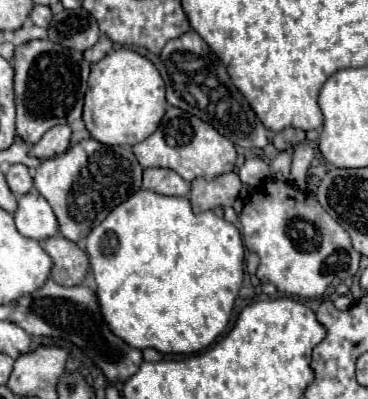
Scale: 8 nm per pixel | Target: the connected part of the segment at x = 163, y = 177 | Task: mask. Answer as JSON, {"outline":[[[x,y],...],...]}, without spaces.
{"outline":[[[145,169],[143,171],[143,189],[149,189],[161,195],[185,197],[191,191],[191,185],[171,169]]]}

